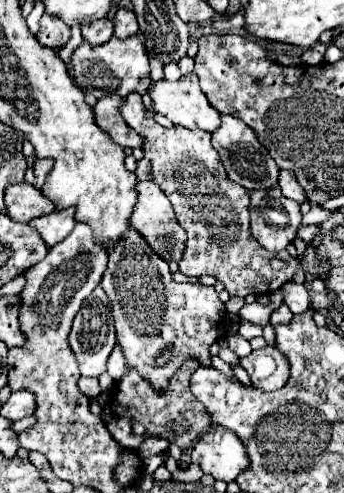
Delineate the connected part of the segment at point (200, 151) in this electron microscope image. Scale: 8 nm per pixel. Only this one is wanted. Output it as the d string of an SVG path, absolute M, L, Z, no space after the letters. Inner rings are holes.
M140 95L126 97L126 103L120 111L122 111L124 121L144 137L142 151L144 151L144 157L150 159L150 163L152 163L152 179L168 195L168 199L174 205L178 223L188 233L184 255L178 261L180 271L184 275L188 275L188 277L214 275L218 281L224 283L224 287L230 295L240 295L240 297L246 297L250 293L254 293L254 295L274 293L276 289L280 289L284 283L288 283L294 277L294 273L300 267L300 261L296 257L290 257L288 251L270 253L262 245L258 245L258 241L250 235L250 229L248 229L248 225L250 225L250 217L248 217L250 197L248 197L248 191L244 191L244 187L238 187L238 183L228 179L228 175L222 167L222 161L218 159L218 153L210 145L210 133L208 131L190 131L190 129L178 127L178 125L172 127L172 129L166 129L166 127L158 125L154 119L146 119ZM274 257L286 259L288 267L284 271L274 271L270 267L270 259L274 259Z

